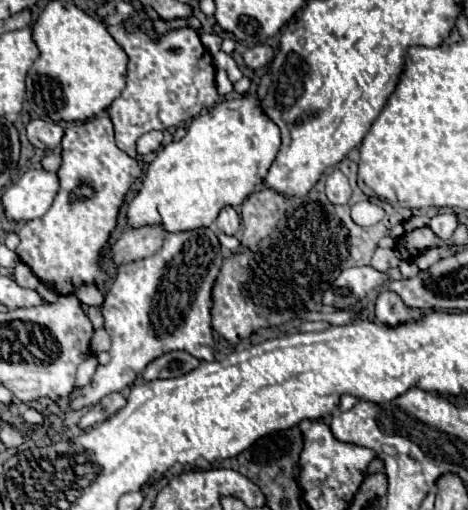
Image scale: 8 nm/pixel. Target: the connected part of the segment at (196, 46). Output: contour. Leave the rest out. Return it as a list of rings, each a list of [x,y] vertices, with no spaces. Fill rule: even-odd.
[[[117,24],[117,26],[107,26],[107,30],[115,38],[115,42],[125,50],[125,54],[129,58],[127,86],[121,92],[121,96],[109,106],[109,118],[115,128],[115,142],[123,152],[127,152],[127,156],[137,158],[135,142],[139,136],[143,136],[151,130],[167,130],[173,126],[177,128],[185,120],[201,114],[201,110],[207,110],[217,104],[219,94],[217,94],[217,86],[215,86],[215,66],[213,66],[211,54],[201,44],[199,34],[193,28],[177,28],[177,30],[169,30],[165,34],[159,34],[159,32],[147,30],[147,28],[127,28],[125,24]]]

